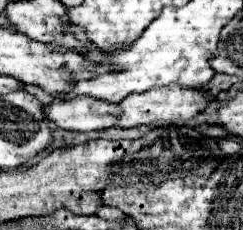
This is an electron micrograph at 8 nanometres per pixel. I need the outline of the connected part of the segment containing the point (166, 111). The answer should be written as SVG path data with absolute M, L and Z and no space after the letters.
M169 84L165 88L153 88L149 92L143 94L129 94L125 100L119 102L121 106L121 118L119 118L119 126L121 128L133 128L133 126L149 126L157 120L191 120L193 116L197 116L199 112L203 112L209 102L213 102L215 98L211 98L205 90L197 90L197 88L181 88L181 84Z

